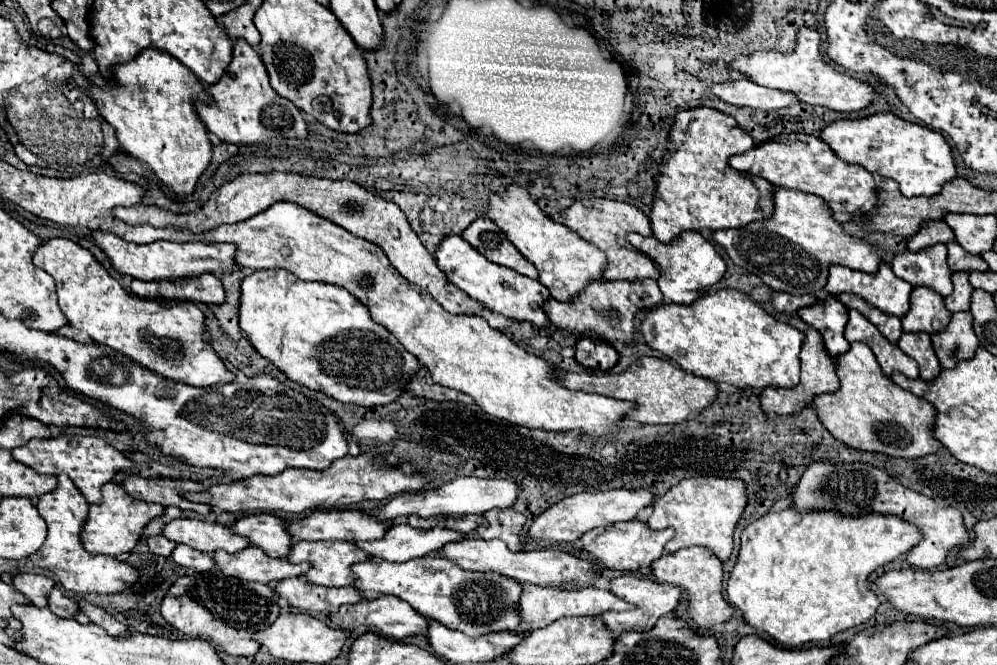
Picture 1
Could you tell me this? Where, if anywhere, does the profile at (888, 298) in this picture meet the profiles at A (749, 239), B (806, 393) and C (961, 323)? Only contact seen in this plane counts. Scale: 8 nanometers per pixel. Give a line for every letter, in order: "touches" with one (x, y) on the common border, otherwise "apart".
A: touches (849, 268)
B: apart
C: apart

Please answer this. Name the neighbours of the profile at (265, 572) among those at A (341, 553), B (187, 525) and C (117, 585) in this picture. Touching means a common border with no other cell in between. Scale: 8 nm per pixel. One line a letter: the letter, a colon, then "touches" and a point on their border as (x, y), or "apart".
A: touches (300, 562)
B: touches (232, 552)
C: apart

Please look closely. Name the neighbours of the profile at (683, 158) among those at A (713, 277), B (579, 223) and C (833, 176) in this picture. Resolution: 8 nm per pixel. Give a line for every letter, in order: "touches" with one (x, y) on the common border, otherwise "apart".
A: touches (675, 237)
B: touches (650, 226)
C: touches (747, 172)

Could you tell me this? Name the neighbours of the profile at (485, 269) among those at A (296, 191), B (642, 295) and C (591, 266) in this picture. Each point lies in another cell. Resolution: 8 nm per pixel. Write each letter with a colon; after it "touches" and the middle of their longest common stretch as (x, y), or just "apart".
A: touches (457, 286)
B: touches (545, 312)
C: touches (544, 286)

